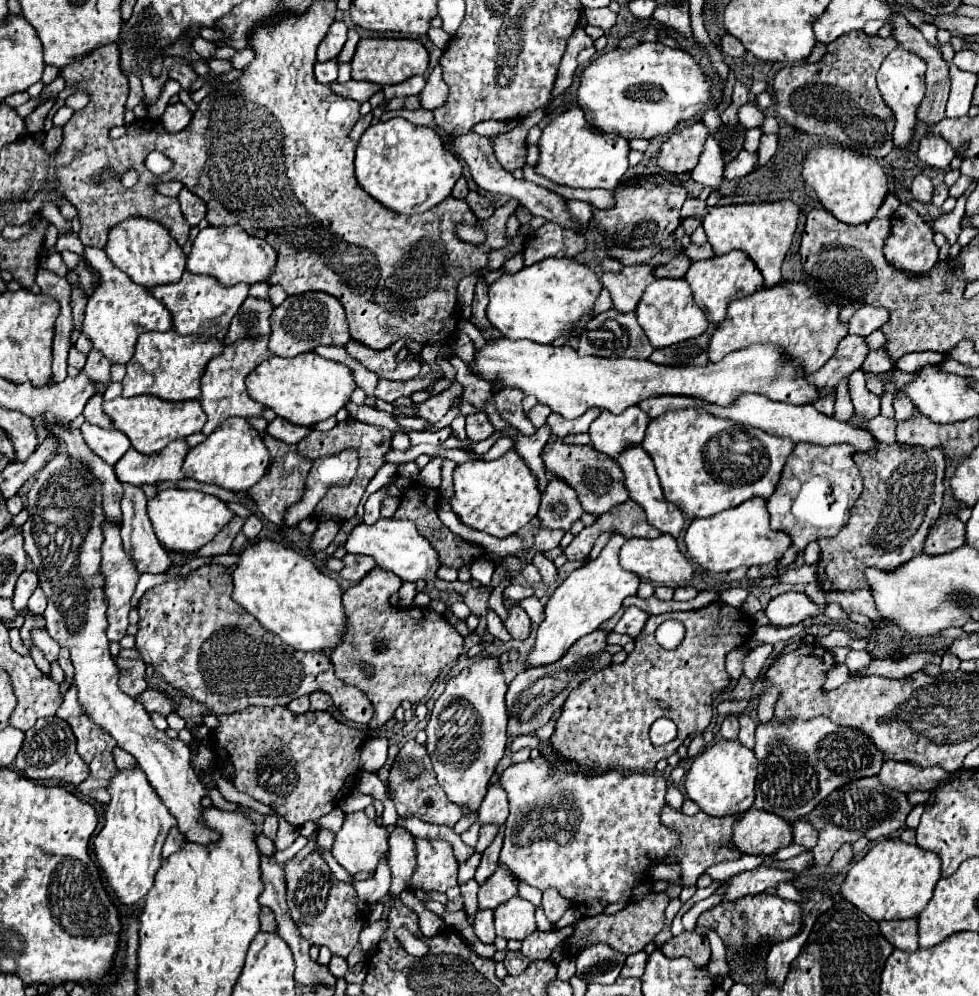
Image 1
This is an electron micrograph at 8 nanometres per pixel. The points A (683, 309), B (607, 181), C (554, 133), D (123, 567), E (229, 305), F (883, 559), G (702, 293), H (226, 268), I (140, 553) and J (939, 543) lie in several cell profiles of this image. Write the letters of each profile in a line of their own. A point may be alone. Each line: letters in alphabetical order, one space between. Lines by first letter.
A
B C
D
E
F
G
H
I
J

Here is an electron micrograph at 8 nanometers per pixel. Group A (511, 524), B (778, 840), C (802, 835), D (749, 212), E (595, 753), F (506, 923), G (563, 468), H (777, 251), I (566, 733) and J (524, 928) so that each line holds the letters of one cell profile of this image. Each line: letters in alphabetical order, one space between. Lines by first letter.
A
B
C
D H
E I
F J
G

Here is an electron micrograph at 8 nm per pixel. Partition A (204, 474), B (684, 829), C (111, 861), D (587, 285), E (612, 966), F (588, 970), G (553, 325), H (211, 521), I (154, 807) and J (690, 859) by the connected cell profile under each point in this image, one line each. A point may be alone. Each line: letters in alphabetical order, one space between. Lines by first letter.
A
B J
C I
D G
E F
H

